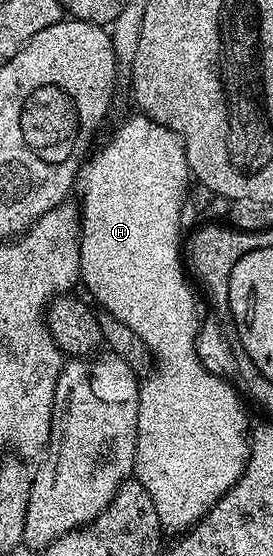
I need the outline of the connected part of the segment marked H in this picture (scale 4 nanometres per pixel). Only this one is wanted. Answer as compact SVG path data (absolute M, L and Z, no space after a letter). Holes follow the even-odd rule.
M135 114L93 156L81 169L81 184L84 184L79 234L81 284L91 291L90 299L96 305L99 303L102 311L115 316L133 330L150 353L150 359L155 359L155 369L148 374L147 381L144 379L139 385L134 479L139 481L150 499L155 496L216 496L220 500L239 481L247 465L249 416L246 411L235 412L235 404L241 399L239 393L227 381L205 368L195 352L195 338L201 331L201 312L195 309L192 285L185 275L185 264L181 259L181 236L179 240L179 211L184 211L185 193L189 188L186 149L171 129L147 116ZM221 398L225 412L197 410L199 406L205 406L205 402L215 404L221 402Z

